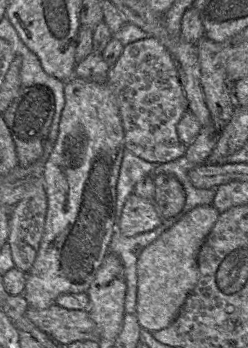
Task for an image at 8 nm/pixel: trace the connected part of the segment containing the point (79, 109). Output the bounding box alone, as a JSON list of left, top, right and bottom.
[24,76,125,309]

